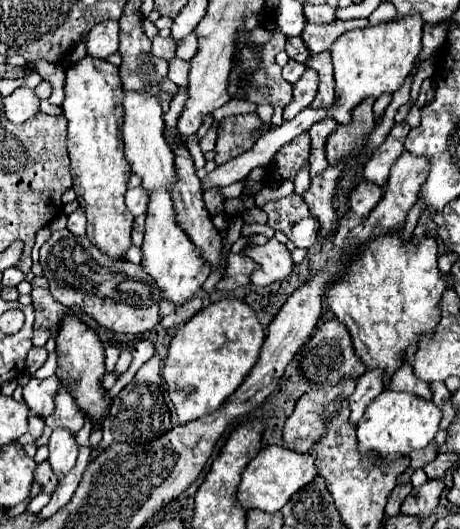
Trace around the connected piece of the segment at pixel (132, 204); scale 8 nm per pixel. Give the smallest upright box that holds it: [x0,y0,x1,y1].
[126,187,148,217]

